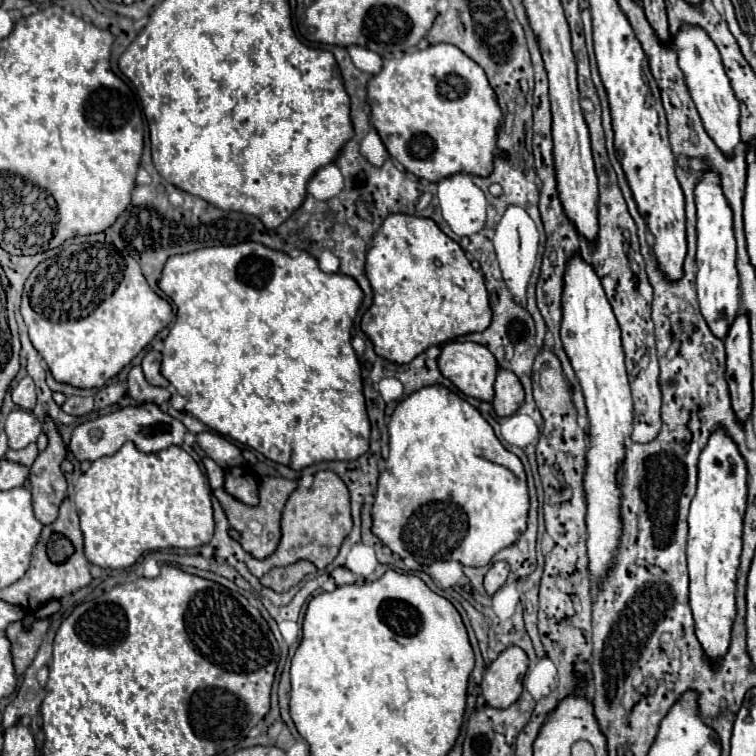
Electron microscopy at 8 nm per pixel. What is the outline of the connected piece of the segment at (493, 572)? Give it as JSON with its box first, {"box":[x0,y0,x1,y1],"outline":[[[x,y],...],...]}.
{"box":[485,562,509,596],"outline":[[[495,562],[491,564],[489,572],[485,574],[485,590],[489,596],[493,596],[507,580],[509,576],[509,564],[507,562]]]}

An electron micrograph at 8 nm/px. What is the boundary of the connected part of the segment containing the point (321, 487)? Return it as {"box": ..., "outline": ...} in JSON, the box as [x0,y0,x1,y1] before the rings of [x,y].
{"box":[245,470,351,578],"outline":[[[323,470],[315,474],[315,482],[311,488],[297,488],[283,510],[281,518],[281,542],[273,556],[265,560],[257,560],[253,556],[245,556],[245,564],[249,572],[257,578],[267,574],[271,568],[289,566],[299,560],[313,562],[319,570],[329,566],[339,554],[341,542],[351,532],[351,508],[349,508],[349,490],[345,482],[331,470]]]}

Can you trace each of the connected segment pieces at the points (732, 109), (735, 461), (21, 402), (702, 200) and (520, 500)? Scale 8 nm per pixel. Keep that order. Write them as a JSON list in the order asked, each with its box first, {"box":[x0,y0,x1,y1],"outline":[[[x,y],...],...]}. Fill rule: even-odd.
[{"box":[673,24,741,154],"outline":[[[683,24],[673,38],[673,46],[677,50],[677,64],[685,76],[687,88],[691,98],[699,110],[699,116],[705,124],[707,134],[715,140],[715,144],[725,152],[731,154],[735,146],[741,142],[739,136],[739,102],[731,90],[729,78],[725,74],[719,50],[709,34],[695,24]]]},{"box":[687,428,747,660],"outline":[[[717,428],[699,456],[697,492],[689,510],[687,562],[691,578],[691,610],[695,634],[711,660],[721,658],[729,648],[735,620],[735,580],[741,556],[743,516],[747,508],[747,466],[737,444],[725,430]]]},{"box":[11,376,35,408],"outline":[[[25,376],[11,392],[12,401],[21,408],[35,408],[35,384]]]},{"box":[695,168,739,338],"outline":[[[705,168],[695,186],[697,204],[697,296],[701,314],[717,338],[725,338],[729,326],[739,314],[739,276],[735,268],[735,236],[733,210],[721,190],[721,176]]]},{"box":[371,386,529,568],"outline":[[[425,386],[399,402],[389,422],[389,448],[389,458],[386,459],[385,470],[379,476],[377,494],[374,496],[371,530],[385,546],[391,548],[391,552],[399,554],[401,558],[413,556],[423,564],[437,560],[457,560],[463,566],[479,568],[487,566],[493,558],[493,550],[497,550],[497,546],[493,546],[493,532],[507,536],[505,542],[515,542],[525,532],[529,492],[523,464],[499,442],[491,424],[479,414],[479,410],[459,394],[445,386]],[[457,506],[465,510],[467,524],[461,524],[461,512]]]}]

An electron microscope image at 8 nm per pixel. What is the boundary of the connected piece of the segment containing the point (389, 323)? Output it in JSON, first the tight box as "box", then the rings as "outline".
{"box":[361,214,491,364],"outline":[[[389,214],[389,216],[385,218],[385,222],[381,224],[381,228],[377,230],[377,234],[375,234],[375,238],[373,238],[373,246],[371,246],[369,252],[367,252],[367,266],[365,266],[365,270],[367,270],[367,278],[369,278],[369,282],[371,282],[375,300],[373,300],[373,306],[371,306],[371,308],[363,314],[363,318],[361,318],[361,330],[363,330],[363,332],[369,336],[369,340],[373,342],[375,352],[377,352],[379,356],[383,356],[383,358],[395,362],[395,364],[407,364],[407,362],[411,362],[417,354],[425,352],[429,346],[441,346],[441,344],[445,344],[445,342],[449,342],[449,340],[455,340],[455,338],[459,338],[459,336],[465,336],[465,334],[471,334],[471,332],[481,332],[481,330],[485,330],[485,328],[489,326],[489,322],[491,322],[491,308],[489,308],[489,298],[487,298],[487,290],[485,290],[485,280],[483,280],[483,276],[471,266],[471,262],[467,260],[463,248],[461,248],[455,240],[451,240],[449,236],[445,236],[445,234],[439,230],[439,226],[437,226],[431,218],[419,218],[419,216],[409,216],[409,214]]]}

